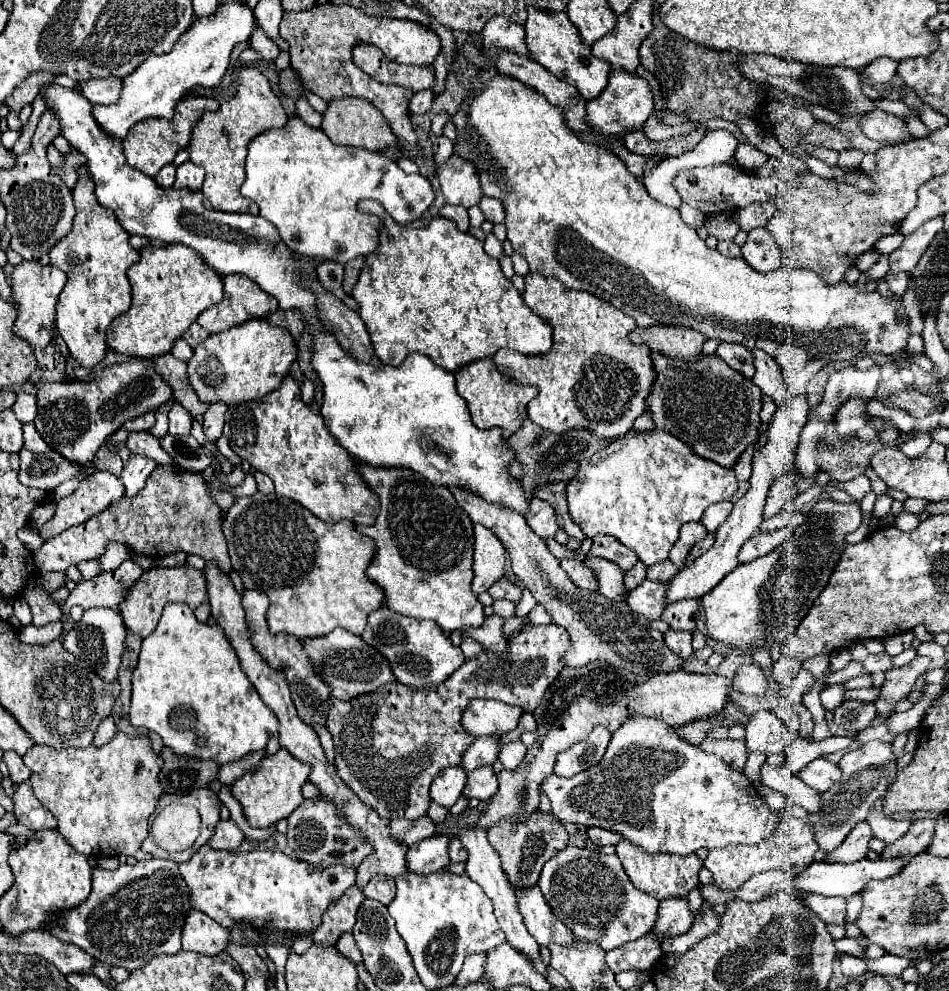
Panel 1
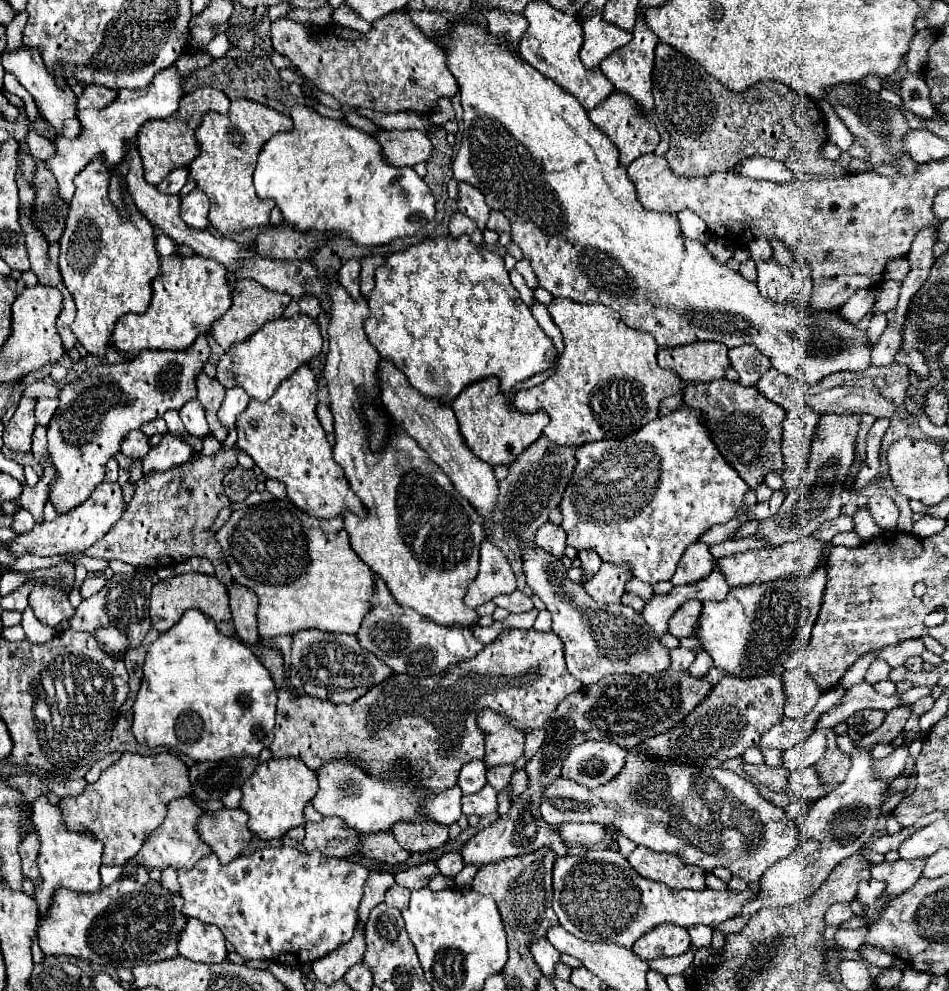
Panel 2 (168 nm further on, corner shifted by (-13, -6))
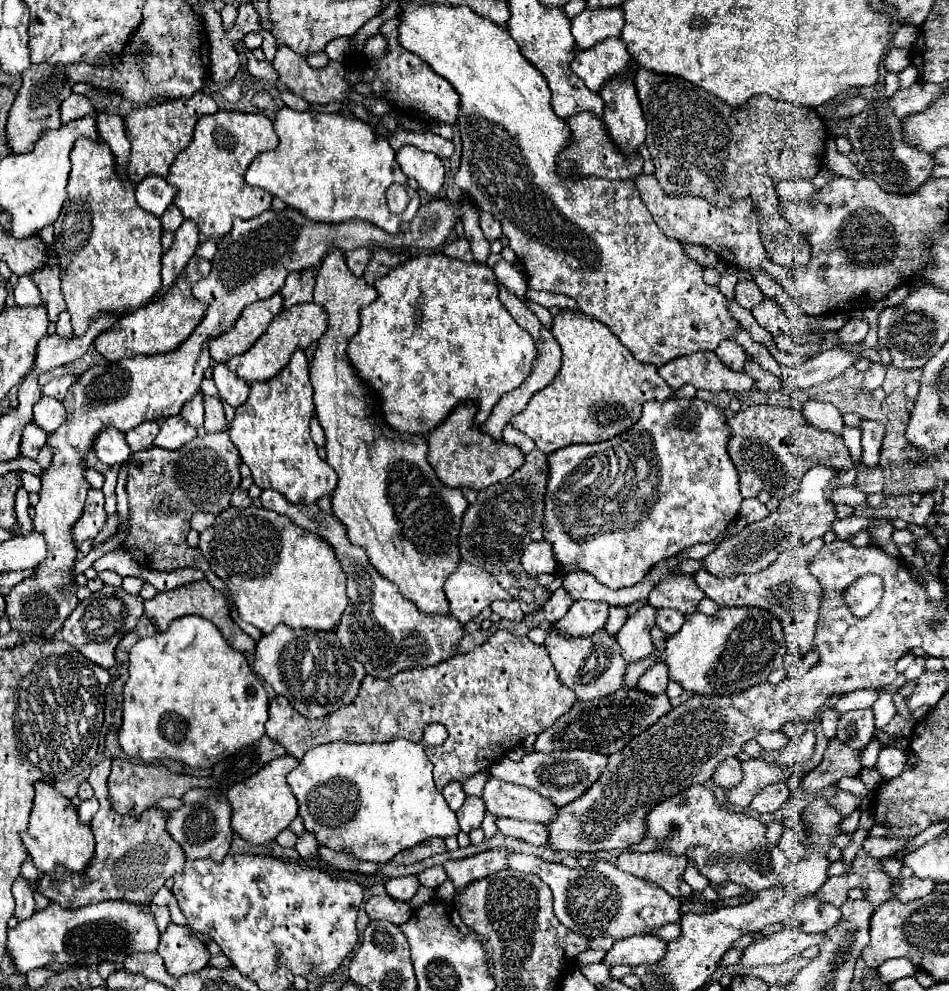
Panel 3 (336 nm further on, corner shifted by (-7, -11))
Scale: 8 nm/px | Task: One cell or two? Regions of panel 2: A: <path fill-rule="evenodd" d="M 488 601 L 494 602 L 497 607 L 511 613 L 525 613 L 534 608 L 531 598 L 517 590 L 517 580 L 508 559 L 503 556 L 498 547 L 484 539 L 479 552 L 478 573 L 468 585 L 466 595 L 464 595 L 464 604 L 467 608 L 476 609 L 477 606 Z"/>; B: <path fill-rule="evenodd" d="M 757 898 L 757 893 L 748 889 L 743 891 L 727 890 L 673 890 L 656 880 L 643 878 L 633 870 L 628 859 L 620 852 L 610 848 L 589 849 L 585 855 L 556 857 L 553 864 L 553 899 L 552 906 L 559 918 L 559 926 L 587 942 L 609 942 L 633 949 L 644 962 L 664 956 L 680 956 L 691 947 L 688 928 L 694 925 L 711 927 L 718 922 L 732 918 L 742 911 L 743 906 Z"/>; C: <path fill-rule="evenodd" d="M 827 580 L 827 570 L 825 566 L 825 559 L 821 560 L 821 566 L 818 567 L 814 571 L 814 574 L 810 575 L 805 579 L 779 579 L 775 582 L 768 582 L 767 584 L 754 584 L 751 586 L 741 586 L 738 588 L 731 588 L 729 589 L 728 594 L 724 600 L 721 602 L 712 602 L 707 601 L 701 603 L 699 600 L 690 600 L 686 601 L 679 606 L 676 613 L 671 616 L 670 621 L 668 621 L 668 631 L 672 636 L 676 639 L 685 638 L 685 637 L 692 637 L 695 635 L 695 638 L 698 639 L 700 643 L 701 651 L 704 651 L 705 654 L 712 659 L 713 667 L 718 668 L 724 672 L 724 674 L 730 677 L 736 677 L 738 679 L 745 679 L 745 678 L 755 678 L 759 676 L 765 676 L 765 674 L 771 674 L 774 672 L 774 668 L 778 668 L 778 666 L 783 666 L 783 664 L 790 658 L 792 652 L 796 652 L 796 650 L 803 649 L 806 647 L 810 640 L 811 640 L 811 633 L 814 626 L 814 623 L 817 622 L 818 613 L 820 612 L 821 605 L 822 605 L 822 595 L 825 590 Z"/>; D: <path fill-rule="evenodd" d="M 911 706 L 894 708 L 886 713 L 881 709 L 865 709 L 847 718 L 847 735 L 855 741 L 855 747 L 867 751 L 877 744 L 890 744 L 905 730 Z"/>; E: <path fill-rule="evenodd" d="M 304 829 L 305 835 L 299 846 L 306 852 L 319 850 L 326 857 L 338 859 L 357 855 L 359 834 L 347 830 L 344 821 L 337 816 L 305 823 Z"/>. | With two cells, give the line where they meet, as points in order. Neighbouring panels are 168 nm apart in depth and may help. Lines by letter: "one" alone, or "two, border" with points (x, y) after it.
A: two, border (516, 590), (496, 595), (490, 600)
B: two, border (687, 929), (680, 925), (660, 924), (644, 933), (631, 946), (632, 948)
C: two, border (702, 603), (695, 627), (695, 634)
D: two, border (887, 713), (877, 728), (855, 741)
E: one

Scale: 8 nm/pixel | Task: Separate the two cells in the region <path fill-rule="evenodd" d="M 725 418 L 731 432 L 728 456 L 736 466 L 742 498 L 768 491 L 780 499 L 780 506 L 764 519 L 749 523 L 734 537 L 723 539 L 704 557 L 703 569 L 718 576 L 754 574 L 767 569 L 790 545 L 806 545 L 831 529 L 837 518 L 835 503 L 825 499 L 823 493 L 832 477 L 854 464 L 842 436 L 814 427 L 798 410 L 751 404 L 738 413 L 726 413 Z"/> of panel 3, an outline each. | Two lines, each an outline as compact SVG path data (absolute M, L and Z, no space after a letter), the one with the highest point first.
M751 404L743 406L738 413L726 413L725 418L731 432L728 456L736 466L742 498L757 497L761 491L768 491L778 499L789 497L800 486L801 476L816 463L839 471L854 466L842 436L814 427L798 410Z
M814 464L801 476L797 491L780 499L778 510L770 512L764 519L749 523L734 537L723 539L710 555L704 557L703 569L718 576L754 574L767 569L790 545L802 546L813 539L822 538L837 518L835 503L825 499L823 493L828 489L832 477L839 472L832 466Z

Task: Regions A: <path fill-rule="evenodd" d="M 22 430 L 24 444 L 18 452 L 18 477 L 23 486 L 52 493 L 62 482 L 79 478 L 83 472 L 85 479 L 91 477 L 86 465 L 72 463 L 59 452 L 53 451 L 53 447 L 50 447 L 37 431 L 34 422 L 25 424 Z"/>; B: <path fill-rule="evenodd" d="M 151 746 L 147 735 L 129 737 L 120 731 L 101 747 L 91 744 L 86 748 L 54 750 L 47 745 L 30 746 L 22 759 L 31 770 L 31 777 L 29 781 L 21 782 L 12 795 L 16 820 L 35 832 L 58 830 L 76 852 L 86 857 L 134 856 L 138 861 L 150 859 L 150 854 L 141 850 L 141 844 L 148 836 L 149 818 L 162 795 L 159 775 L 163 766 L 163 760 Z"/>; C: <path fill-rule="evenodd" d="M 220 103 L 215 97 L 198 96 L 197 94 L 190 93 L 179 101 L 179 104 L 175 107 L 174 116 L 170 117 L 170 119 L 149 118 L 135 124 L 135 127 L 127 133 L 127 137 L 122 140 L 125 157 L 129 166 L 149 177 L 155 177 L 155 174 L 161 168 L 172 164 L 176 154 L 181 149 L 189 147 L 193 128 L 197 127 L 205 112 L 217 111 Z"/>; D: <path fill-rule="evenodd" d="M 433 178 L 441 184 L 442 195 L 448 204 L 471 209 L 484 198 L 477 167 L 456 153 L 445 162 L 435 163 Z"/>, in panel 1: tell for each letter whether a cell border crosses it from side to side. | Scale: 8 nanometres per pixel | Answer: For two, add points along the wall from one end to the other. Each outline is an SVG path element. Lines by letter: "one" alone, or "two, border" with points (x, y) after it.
A: one
B: two, border (29, 781), (35, 798), (56, 819), (58, 829)
C: one
D: one

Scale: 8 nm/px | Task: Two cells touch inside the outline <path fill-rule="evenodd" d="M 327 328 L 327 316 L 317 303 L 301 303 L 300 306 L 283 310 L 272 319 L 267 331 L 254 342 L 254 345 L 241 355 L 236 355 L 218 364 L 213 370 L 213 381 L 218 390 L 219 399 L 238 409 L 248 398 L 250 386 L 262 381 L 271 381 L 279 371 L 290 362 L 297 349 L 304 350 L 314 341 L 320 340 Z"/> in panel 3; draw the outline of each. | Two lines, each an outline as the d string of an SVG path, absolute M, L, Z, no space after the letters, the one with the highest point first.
M301 303L300 306L283 310L272 319L267 331L254 342L254 345L241 355L236 355L223 364L237 377L243 379L246 384L252 386L254 383L271 381L279 371L282 371L290 362L292 355L297 349L304 350L314 341L320 340L327 328L327 316L322 306L317 303Z
M218 364L213 370L213 381L218 390L219 399L226 401L234 409L238 409L248 398L250 386L237 377L235 373L227 370L224 364Z

